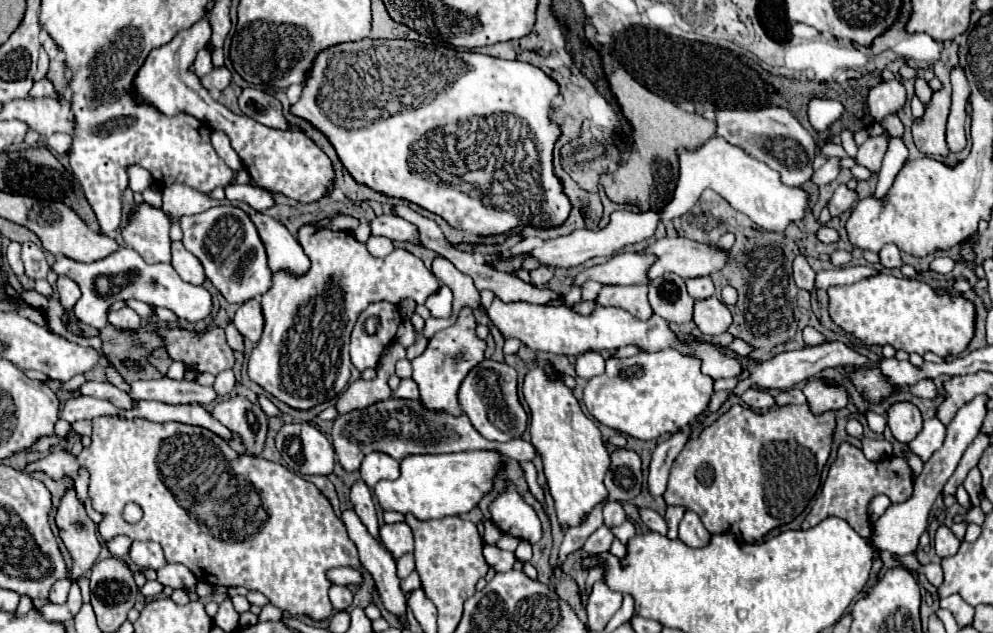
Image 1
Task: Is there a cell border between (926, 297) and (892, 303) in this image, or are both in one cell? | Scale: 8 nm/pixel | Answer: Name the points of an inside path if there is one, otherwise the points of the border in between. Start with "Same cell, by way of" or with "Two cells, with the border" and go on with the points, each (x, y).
Same cell, by way of (909, 299)

